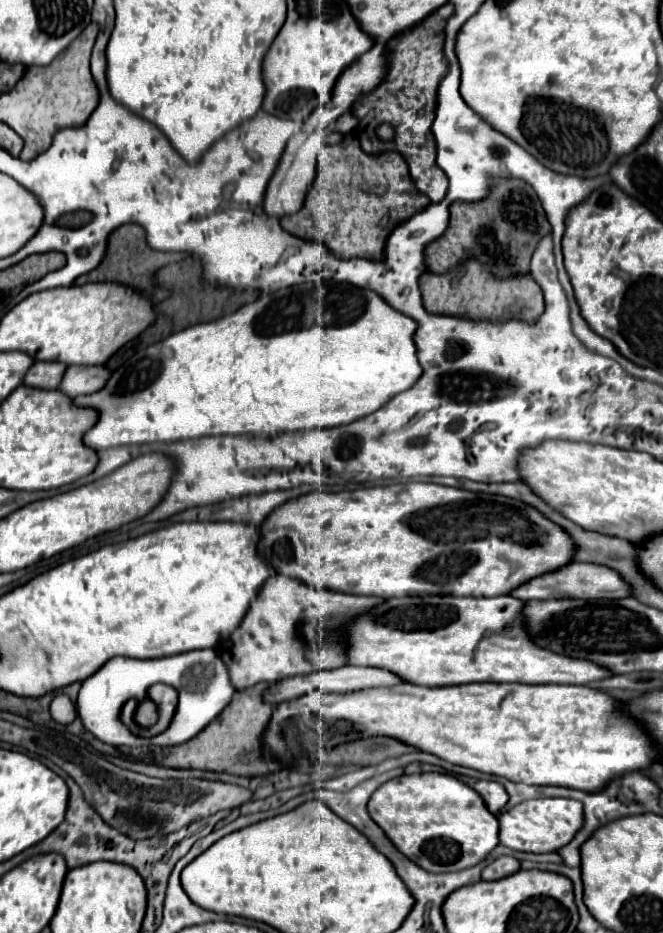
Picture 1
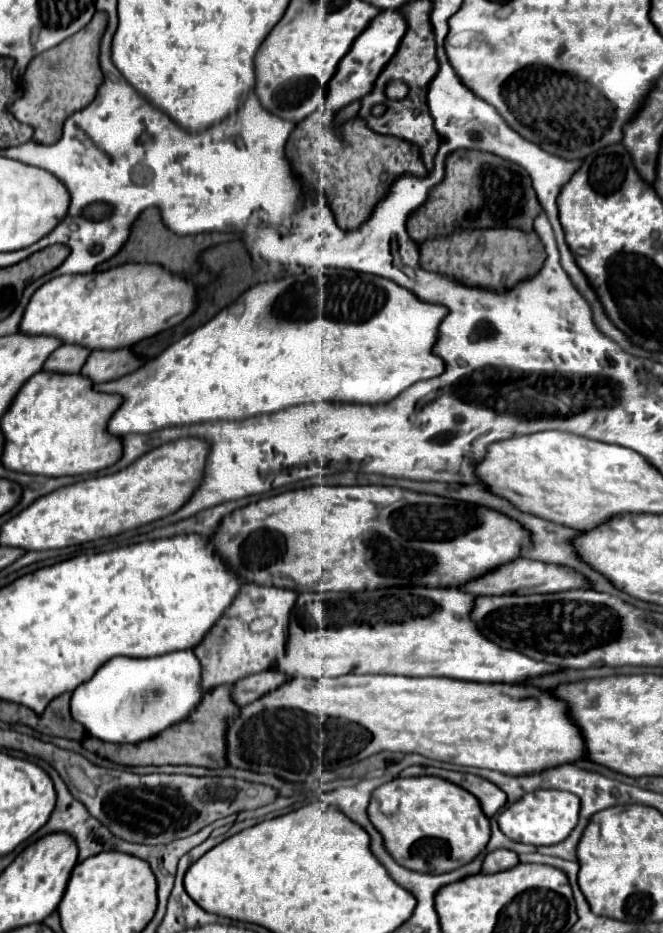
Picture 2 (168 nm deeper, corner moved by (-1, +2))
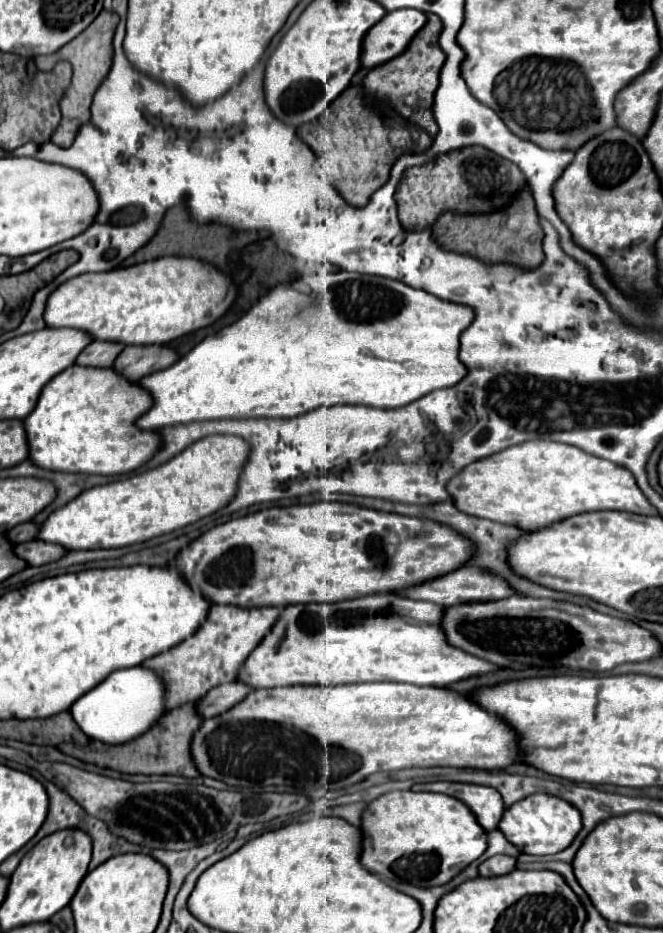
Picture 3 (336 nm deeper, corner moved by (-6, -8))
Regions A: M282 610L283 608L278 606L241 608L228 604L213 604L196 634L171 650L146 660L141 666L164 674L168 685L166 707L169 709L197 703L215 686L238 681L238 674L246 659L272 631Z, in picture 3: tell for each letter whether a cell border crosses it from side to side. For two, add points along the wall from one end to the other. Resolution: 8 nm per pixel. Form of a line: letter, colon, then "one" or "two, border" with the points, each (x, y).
A: one

